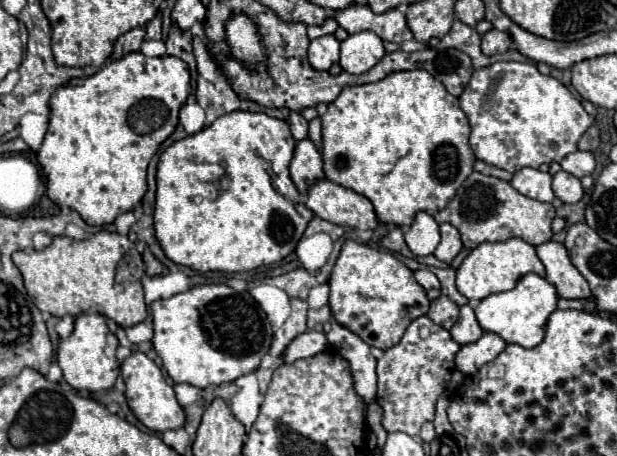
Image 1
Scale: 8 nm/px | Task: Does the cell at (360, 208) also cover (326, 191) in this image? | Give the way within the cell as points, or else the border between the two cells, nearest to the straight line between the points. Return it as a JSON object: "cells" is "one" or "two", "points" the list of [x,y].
{"cells":"one","points":[[360,207],[338,191]]}

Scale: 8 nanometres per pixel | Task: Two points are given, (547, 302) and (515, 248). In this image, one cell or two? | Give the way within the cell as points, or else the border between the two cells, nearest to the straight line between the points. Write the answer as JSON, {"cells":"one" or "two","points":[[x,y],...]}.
{"cells":"two","points":[[477,303],[483,300],[483,298],[487,298],[489,294],[512,290],[523,276],[531,272],[545,277]]}

